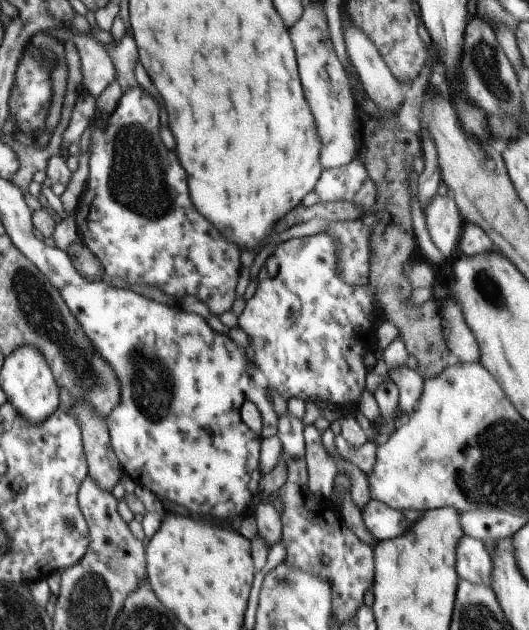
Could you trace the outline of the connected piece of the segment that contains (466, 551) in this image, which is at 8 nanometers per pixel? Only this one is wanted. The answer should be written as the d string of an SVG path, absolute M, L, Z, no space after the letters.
M461 537L456 550L456 571L461 579L491 588L494 566L482 540Z

